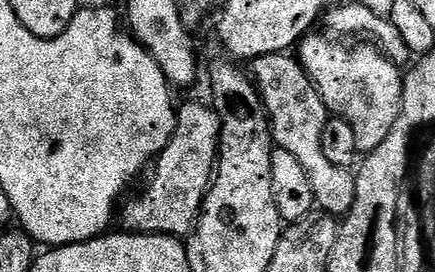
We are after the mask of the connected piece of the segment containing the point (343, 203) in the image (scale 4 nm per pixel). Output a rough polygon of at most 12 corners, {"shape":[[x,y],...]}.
{"shape":[[298,57],[254,59],[278,149],[309,176],[315,205],[353,208],[355,175],[321,148],[329,111]]}

